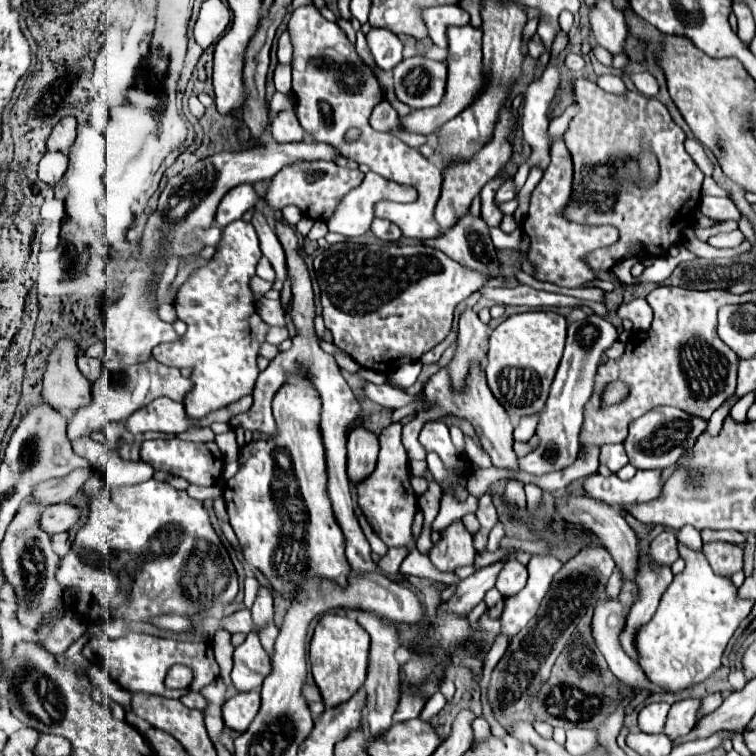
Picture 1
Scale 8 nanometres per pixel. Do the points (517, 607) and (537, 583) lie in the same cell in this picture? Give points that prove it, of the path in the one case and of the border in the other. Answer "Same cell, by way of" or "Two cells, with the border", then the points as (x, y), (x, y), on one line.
Same cell, by way of (526, 596)

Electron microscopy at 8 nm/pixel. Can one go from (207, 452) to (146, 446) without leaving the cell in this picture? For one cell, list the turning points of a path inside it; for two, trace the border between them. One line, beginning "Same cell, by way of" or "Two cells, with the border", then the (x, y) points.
Same cell, by way of (201, 461), (161, 454)

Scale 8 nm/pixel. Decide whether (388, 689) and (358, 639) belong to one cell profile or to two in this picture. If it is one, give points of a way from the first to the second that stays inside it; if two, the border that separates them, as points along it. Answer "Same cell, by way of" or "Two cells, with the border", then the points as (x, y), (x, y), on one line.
Two cells, with the border (356, 618), (361, 627), (370, 635), (368, 673), (363, 689)

